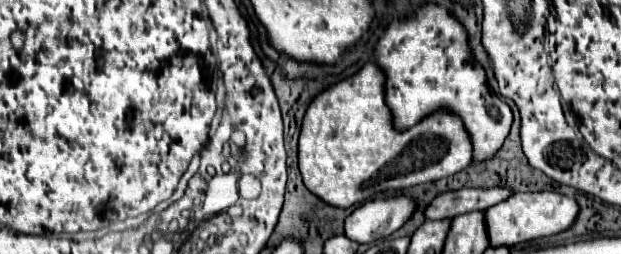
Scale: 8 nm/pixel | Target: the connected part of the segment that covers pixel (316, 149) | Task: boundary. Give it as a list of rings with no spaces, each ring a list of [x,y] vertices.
[[[366,63],[352,77],[316,95],[308,105],[298,139],[298,169],[310,193],[322,197],[322,201],[328,201],[328,205],[348,209],[352,205],[362,205],[366,201],[372,201],[376,195],[386,191],[408,189],[414,185],[450,177],[472,163],[470,153],[472,153],[470,137],[462,121],[448,111],[434,113],[432,117],[426,117],[412,129],[398,133],[392,127],[392,115],[384,101],[384,75],[374,63]]]

